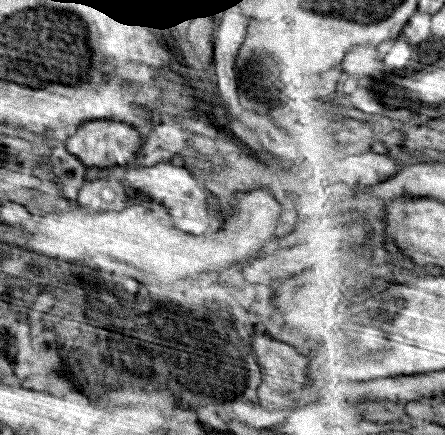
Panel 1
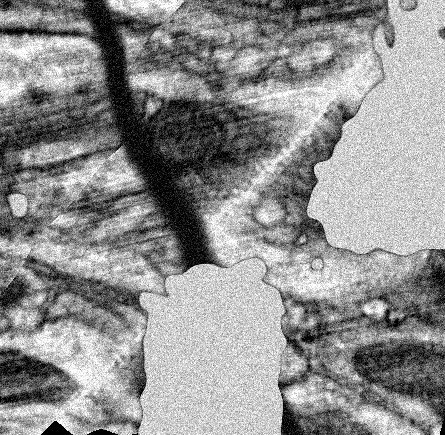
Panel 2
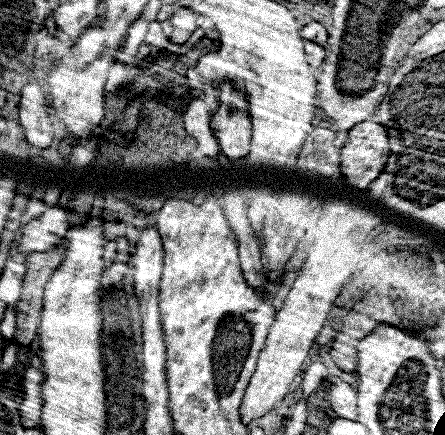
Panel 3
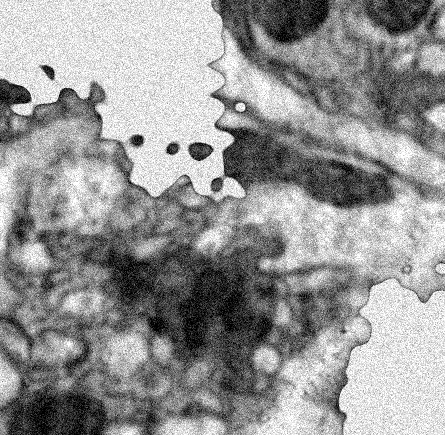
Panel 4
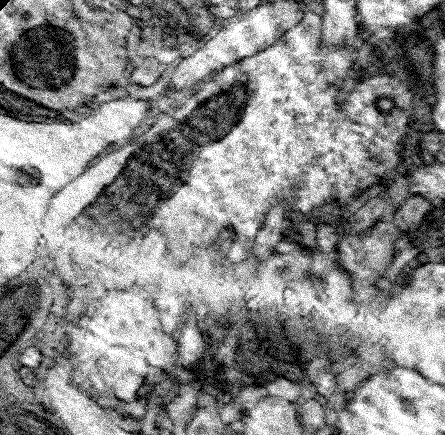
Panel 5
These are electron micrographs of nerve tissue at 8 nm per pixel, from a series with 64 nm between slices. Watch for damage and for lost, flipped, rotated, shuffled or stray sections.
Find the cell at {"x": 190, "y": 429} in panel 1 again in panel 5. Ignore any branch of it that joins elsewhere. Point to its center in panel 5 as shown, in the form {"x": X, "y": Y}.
{"x": 328, "y": 384}

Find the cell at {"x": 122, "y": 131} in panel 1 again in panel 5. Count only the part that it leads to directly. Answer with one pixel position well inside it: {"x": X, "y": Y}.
{"x": 14, "y": 251}

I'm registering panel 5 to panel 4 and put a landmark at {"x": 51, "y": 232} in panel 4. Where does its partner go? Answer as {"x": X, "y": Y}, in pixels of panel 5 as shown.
{"x": 137, "y": 387}

